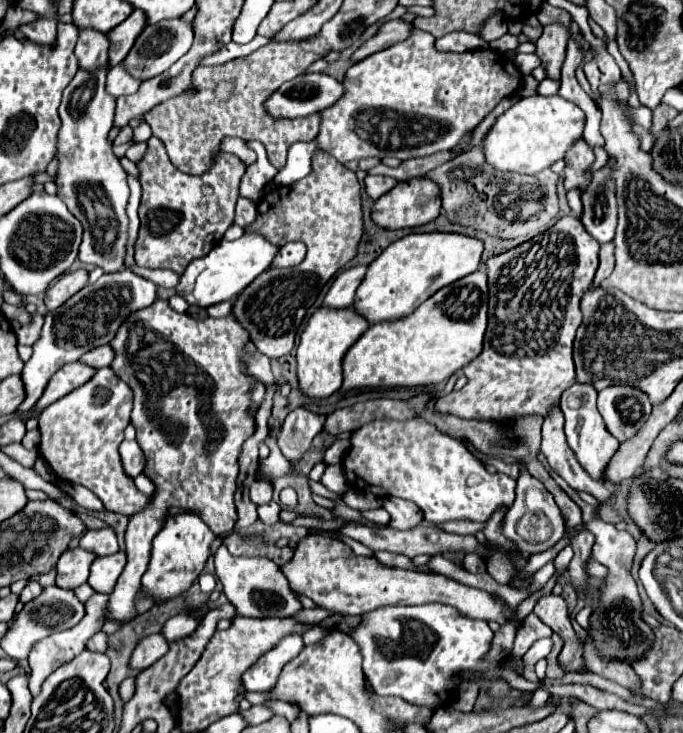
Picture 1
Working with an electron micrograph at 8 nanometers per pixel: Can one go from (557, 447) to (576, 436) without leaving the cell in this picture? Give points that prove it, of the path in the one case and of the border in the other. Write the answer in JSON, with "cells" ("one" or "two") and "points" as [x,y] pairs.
{"cells":"two","points":[[559,404],[564,414],[564,431],[568,447],[572,450],[572,455],[575,455],[580,467],[583,467],[583,470],[596,483],[609,484]]}

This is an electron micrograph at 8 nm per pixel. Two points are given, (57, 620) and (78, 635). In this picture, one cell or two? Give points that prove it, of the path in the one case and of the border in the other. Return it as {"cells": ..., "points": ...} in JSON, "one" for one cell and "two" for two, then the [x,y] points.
{"cells":"two","points":[[30,649],[33,644],[44,640],[47,636],[55,635],[57,632],[63,632],[63,630],[76,626],[85,616],[86,608],[84,603]]}

